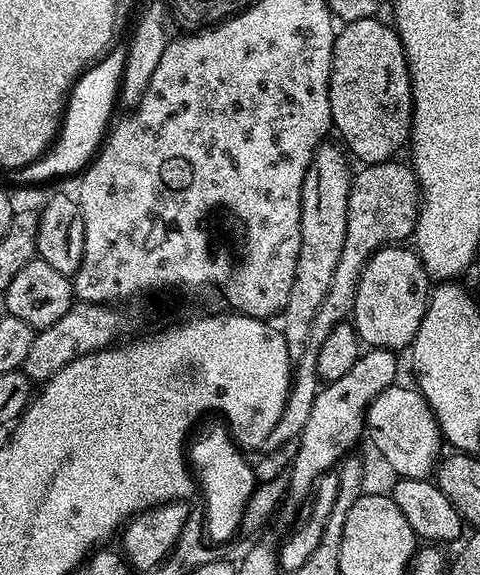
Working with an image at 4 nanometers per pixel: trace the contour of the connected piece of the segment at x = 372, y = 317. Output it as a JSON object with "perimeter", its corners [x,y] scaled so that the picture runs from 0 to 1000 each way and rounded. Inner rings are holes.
{"perimeter":[[[821,423],[792,431],[752,468],[731,563],[746,588],[779,607],[850,609],[881,562],[898,483],[867,438],[842,430],[842,424]]]}

